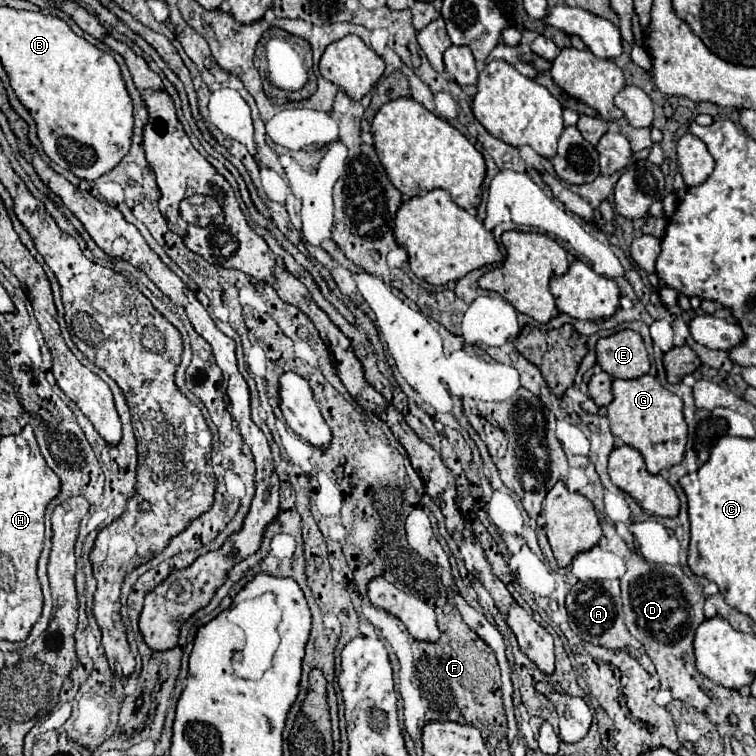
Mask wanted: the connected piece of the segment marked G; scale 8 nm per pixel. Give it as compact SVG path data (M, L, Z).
M650 374L632 380L614 380L612 394L614 400L608 406L612 434L642 452L648 472L658 474L662 468L670 468L684 458L688 426L682 416L682 400L676 394L662 388Z

